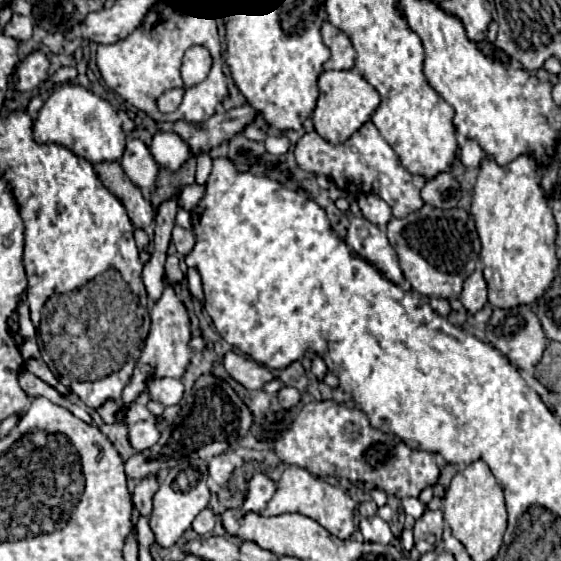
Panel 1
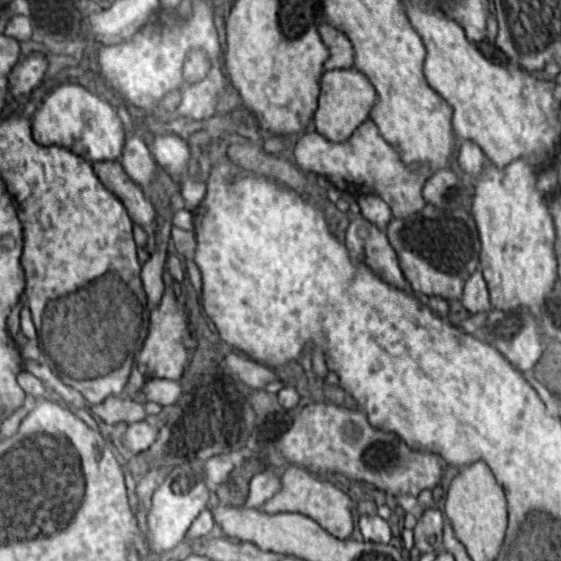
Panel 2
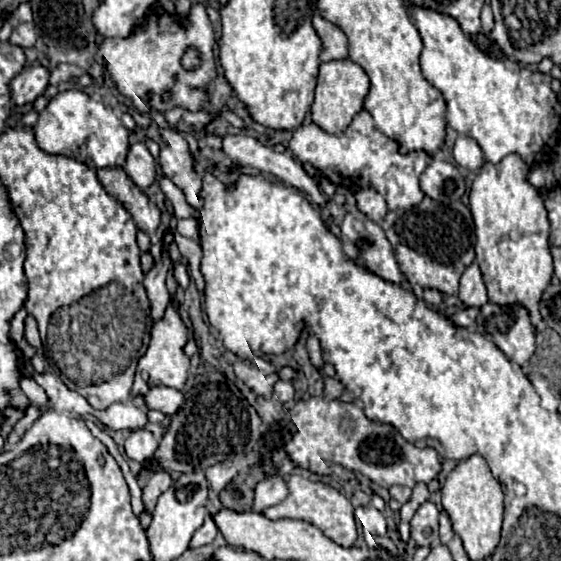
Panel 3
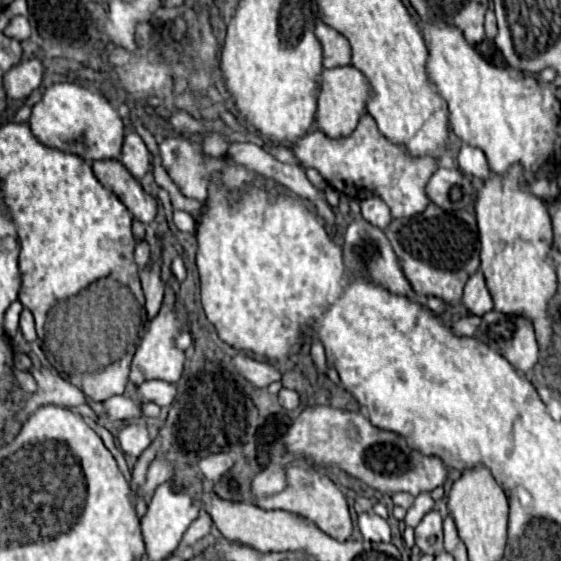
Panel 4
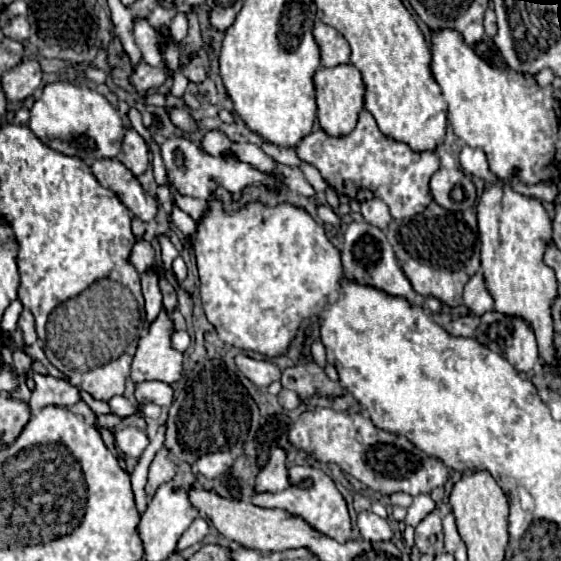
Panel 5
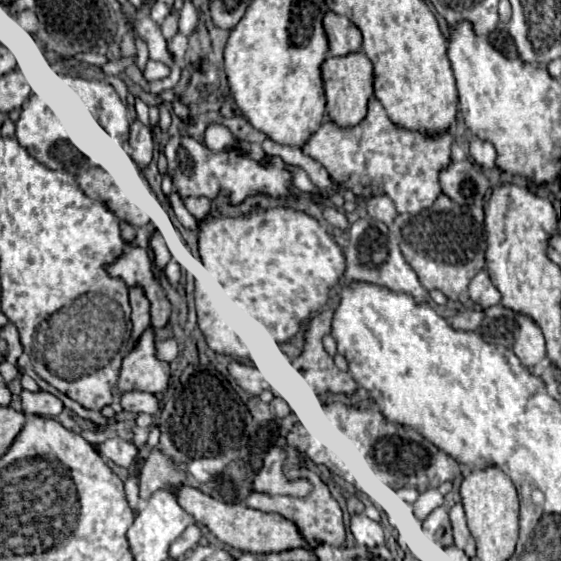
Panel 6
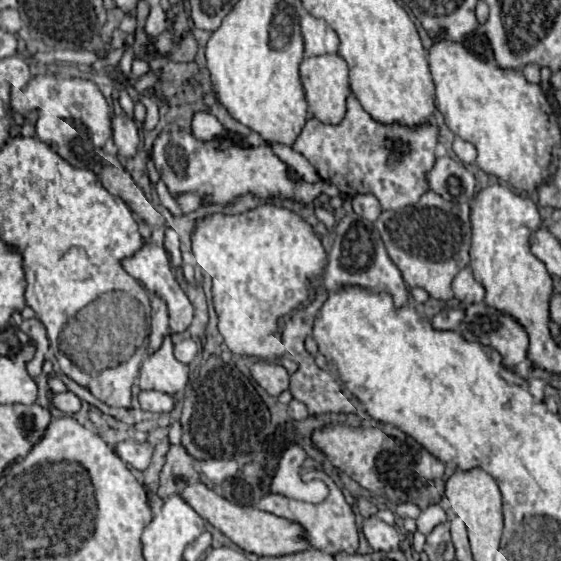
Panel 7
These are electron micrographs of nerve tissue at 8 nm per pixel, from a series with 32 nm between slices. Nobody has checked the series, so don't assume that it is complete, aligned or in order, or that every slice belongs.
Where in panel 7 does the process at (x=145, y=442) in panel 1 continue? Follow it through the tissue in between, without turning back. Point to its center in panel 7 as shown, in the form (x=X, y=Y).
(x=138, y=456)

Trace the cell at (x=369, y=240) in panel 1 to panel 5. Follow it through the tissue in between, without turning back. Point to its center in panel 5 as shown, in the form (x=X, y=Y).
(x=368, y=258)

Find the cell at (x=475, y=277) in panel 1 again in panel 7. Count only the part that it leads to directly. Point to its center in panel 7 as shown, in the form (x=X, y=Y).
(x=468, y=290)

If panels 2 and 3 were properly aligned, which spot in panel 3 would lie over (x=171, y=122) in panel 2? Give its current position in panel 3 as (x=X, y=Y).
(x=167, y=115)

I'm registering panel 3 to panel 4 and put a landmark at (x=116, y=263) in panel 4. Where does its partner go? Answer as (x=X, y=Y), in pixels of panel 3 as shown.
(x=120, y=270)

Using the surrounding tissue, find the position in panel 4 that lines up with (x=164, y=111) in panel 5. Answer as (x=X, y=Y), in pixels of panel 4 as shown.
(x=164, y=111)

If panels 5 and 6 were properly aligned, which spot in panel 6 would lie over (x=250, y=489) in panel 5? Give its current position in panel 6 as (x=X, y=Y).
(x=245, y=493)

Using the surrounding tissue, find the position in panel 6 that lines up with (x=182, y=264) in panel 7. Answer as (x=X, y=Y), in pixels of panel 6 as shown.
(x=167, y=260)

